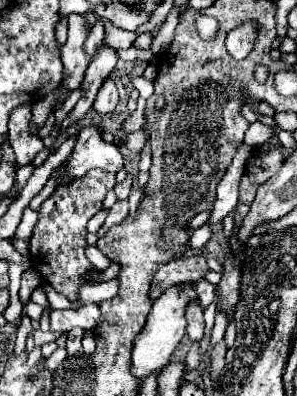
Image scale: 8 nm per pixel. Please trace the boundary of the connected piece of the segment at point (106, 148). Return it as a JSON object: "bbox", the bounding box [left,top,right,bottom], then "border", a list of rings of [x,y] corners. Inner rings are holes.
{"bbox":[58,125,124,185],"border":[[[88,125],[78,133],[76,147],[68,159],[64,175],[58,179],[58,185],[62,185],[62,181],[70,181],[72,177],[82,177],[94,167],[112,173],[124,167],[124,157],[120,151],[112,143],[104,141],[102,135],[104,131],[100,125]]]}

